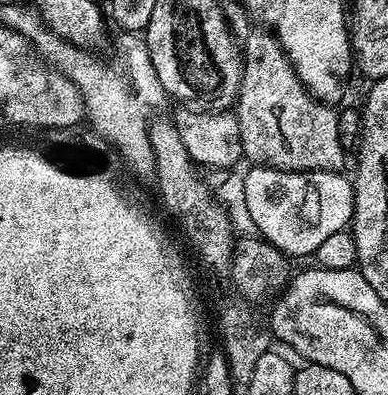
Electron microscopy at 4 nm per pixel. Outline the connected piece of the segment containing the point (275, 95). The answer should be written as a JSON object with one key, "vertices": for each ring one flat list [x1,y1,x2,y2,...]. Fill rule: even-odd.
{"vertices":[[267,28,256,29,249,29,242,39,244,75,234,107,242,132,244,158,275,170,343,171,346,152,340,143,337,111,332,111,335,109,329,103,318,101,304,87,280,39]]}

